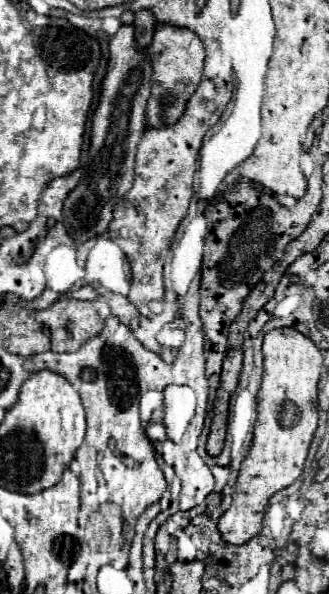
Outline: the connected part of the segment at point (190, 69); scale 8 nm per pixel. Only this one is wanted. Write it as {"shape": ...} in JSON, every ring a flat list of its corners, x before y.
{"shape":[[163,24,157,26,157,32,147,48,147,54,151,58,153,76,151,76,151,96,145,110,145,122,147,128,167,128,181,120,187,100,199,86,205,48,197,38,197,34,193,34,191,30]]}

